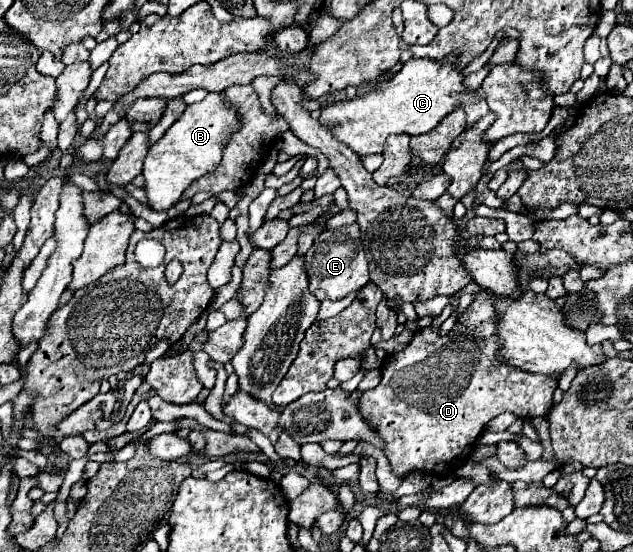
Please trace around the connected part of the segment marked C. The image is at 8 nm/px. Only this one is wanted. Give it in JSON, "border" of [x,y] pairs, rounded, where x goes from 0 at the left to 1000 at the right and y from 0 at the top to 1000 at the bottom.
{"border":[[[719,91],[709,105],[690,112],[681,105],[649,105],[637,116],[637,127],[627,130],[618,145],[596,152],[583,170],[561,174],[548,185],[529,185],[507,199],[507,225],[520,228],[523,217],[536,217],[539,228],[520,228],[526,246],[539,254],[545,264],[564,275],[564,283],[577,279],[602,279],[608,268],[608,254],[615,243],[671,243],[684,236],[706,207],[728,196],[728,181],[712,170],[747,170],[766,181],[766,167],[760,159],[738,163],[731,156],[731,130],[722,123],[722,105],[728,101]]]}

